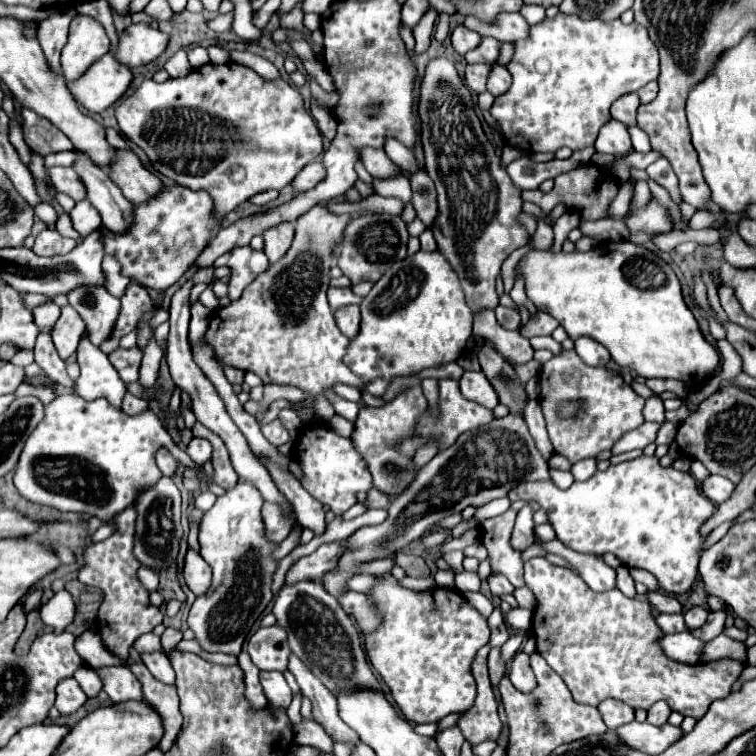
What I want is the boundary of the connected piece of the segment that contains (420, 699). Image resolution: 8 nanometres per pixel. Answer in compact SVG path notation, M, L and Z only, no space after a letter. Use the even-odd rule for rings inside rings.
M391 573L377 575L375 585L365 595L373 599L377 613L381 613L381 625L375 631L365 633L367 657L391 689L401 713L413 723L425 723L416 724L415 732L432 737L437 731L439 719L443 719L449 713L465 713L469 707L473 707L477 687L471 675L471 663L477 651L489 643L487 619L477 609L473 609L463 597L463 593L457 589L435 587L429 591L413 591L401 587Z

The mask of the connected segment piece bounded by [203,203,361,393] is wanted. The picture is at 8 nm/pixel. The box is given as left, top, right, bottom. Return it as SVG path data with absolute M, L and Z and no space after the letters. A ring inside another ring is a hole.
M319 203L297 217L295 237L287 253L277 263L269 263L267 271L259 273L257 279L245 287L243 295L237 301L231 301L227 307L219 307L211 313L211 321L203 339L213 347L219 363L243 371L253 371L263 379L263 383L287 383L309 393L323 393L327 389L333 389L337 383L361 387L353 371L343 363L349 339L341 335L333 311L327 303L329 269L335 259L333 249L341 243L341 235L349 219L351 217L347 213L337 215L329 211L325 203Z

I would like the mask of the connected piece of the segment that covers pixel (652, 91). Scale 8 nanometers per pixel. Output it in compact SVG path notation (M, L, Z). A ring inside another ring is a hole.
M657 81L647 83L647 85L645 85L645 87L641 87L637 93L639 93L641 103L649 103L649 101L653 101L653 99L655 99L655 95L657 95Z

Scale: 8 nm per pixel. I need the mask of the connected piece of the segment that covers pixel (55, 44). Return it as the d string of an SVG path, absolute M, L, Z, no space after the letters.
M51 13L37 27L37 39L41 43L45 61L47 61L49 69L57 75L63 75L59 57L61 57L61 49L67 43L67 29L69 29L71 19L73 19L73 15L69 15L69 13Z

